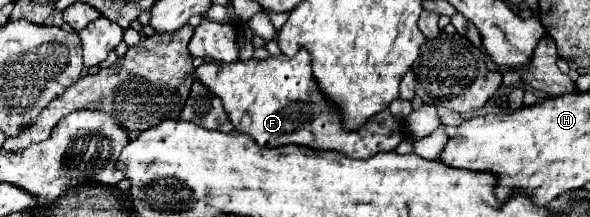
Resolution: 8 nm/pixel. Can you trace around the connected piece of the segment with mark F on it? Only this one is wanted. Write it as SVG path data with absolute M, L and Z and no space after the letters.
M300 50L294 58L278 56L260 62L204 62L196 68L196 80L222 100L234 130L240 134L248 134L262 148L280 148L294 144L320 152L340 152L348 158L366 160L380 152L392 152L404 140L404 124L394 118L388 108L378 116L372 116L360 130L346 132L338 120L338 110L322 92L318 92L310 64L312 60L306 50Z

